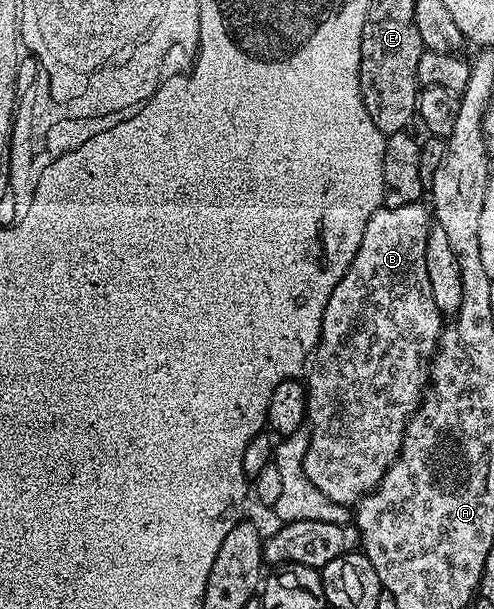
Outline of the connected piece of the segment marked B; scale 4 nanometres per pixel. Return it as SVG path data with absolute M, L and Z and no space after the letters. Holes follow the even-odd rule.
M422 200L405 203L405 207L378 209L365 227L361 247L349 271L345 271L341 283L333 287L329 309L332 314L339 313L339 317L328 315L323 318L319 346L315 348L305 373L305 425L311 430L311 438L309 451L305 451L303 470L309 483L313 483L317 491L329 495L335 503L354 506L366 493L379 488L387 468L399 456L407 422L423 400L429 369L426 364L418 365L415 361L428 356L427 345L423 341L434 342L437 337L431 329L419 329L419 320L423 317L419 308L423 301L425 305L424 294L428 292L425 249L432 224L432 210ZM399 309L407 313L408 331L416 332L415 337L419 340L416 345L411 341L403 345L403 317Z

